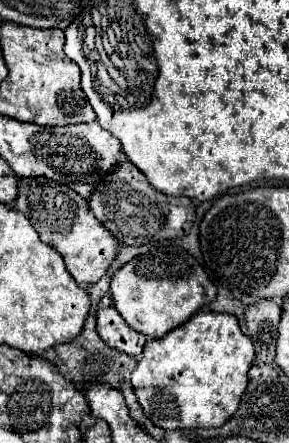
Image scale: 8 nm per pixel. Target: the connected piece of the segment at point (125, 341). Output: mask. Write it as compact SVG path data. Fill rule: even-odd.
M103 296L97 310L97 332L103 342L111 348L117 348L135 360L141 356L147 338L127 326L127 322L119 316L109 296Z

